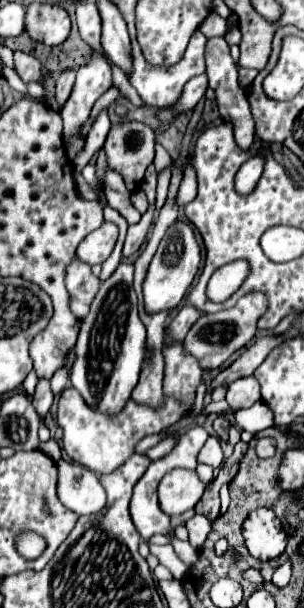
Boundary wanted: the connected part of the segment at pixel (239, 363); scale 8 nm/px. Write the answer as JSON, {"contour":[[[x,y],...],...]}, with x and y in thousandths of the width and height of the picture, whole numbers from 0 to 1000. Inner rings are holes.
{"contour":[[[862,553],[849,556],[822,572],[809,572],[743,609],[730,609],[697,628],[691,628],[691,641],[711,641],[717,635],[750,638],[770,625],[829,618],[836,609],[868,595],[868,589],[882,586],[882,579],[914,569],[934,556],[928,553]]]}

